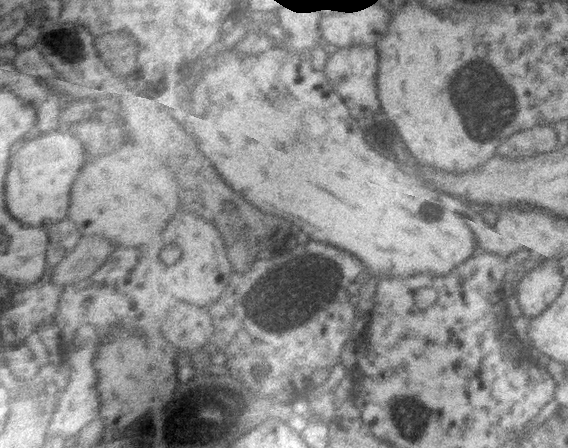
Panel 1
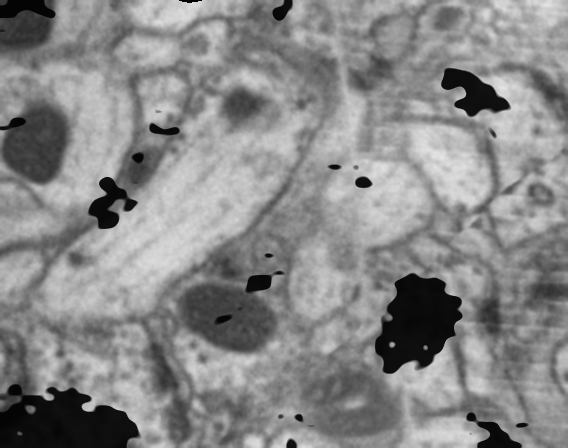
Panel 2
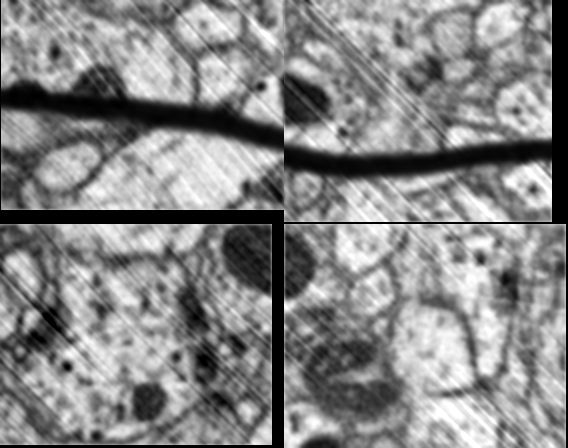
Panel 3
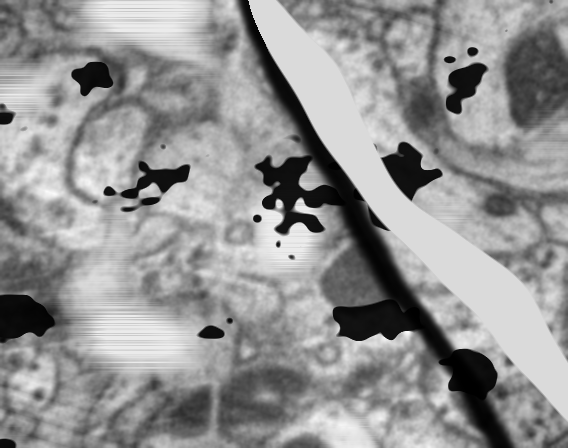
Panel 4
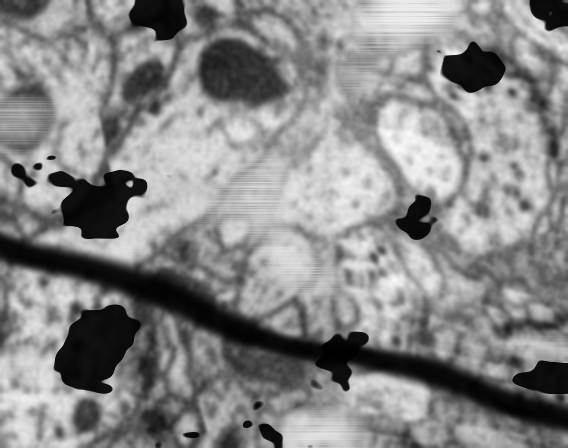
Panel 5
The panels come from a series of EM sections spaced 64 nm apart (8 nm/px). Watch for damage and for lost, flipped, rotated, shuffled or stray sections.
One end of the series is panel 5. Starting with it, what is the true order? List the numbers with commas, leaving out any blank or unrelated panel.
5, 3, 2, 1, 4

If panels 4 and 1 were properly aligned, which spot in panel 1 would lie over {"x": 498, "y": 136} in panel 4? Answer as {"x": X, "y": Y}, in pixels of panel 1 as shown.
{"x": 455, "y": 151}

